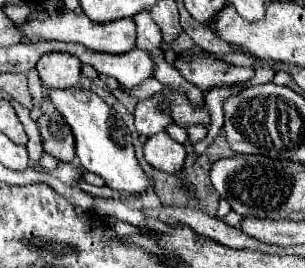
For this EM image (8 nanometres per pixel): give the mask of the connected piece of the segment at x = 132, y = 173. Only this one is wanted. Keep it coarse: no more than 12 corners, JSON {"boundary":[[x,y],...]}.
{"boundary":[[84,88],[48,90],[84,170],[118,192],[154,190],[122,118]]}

